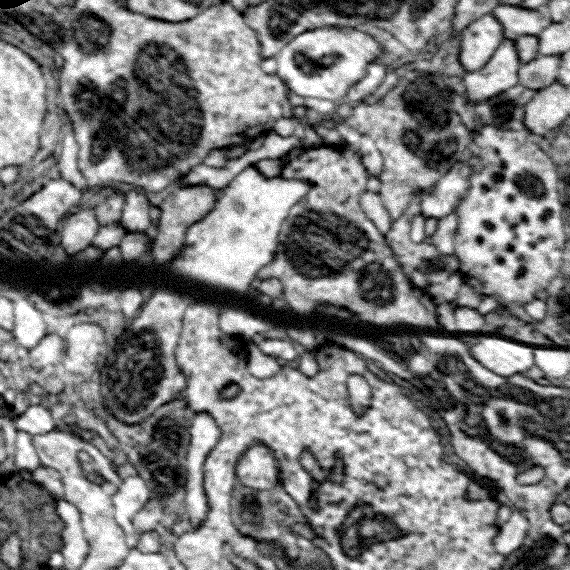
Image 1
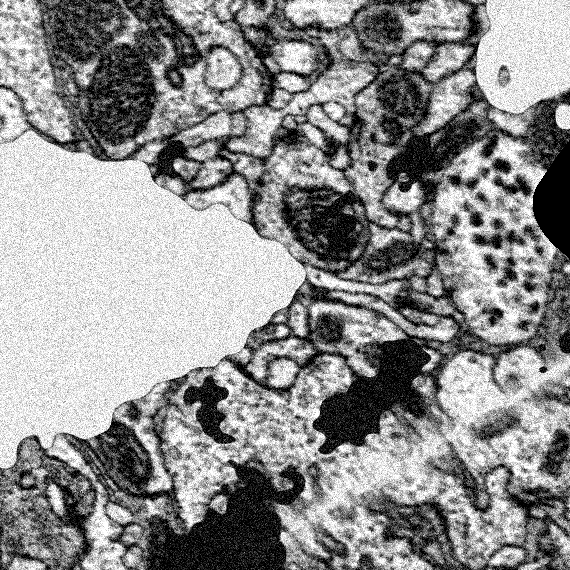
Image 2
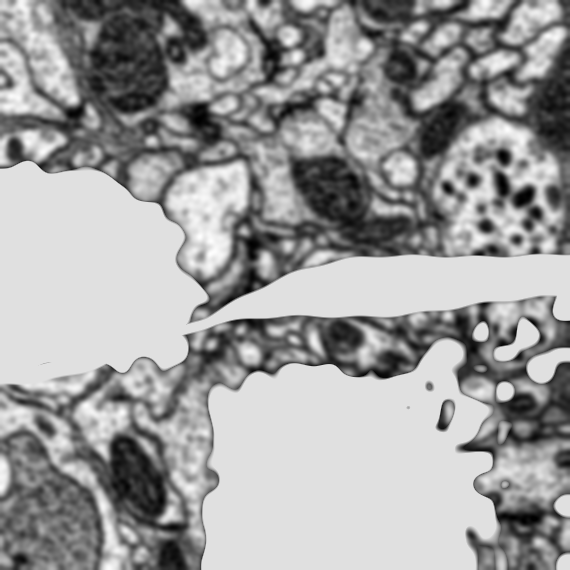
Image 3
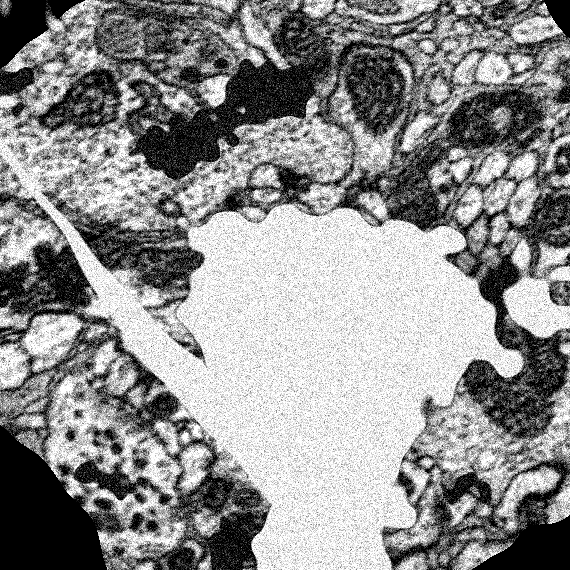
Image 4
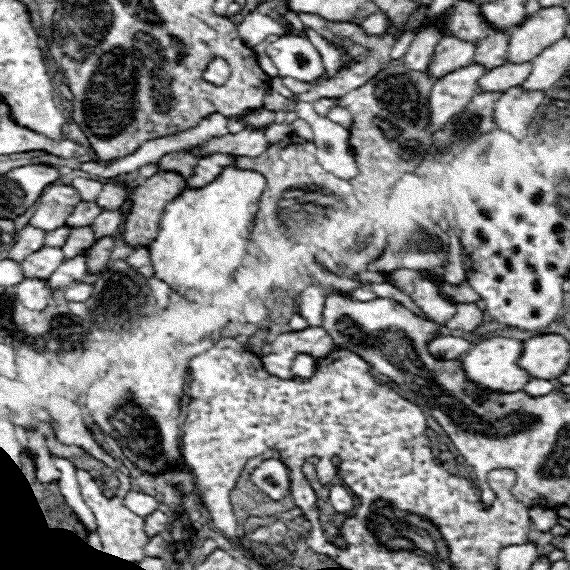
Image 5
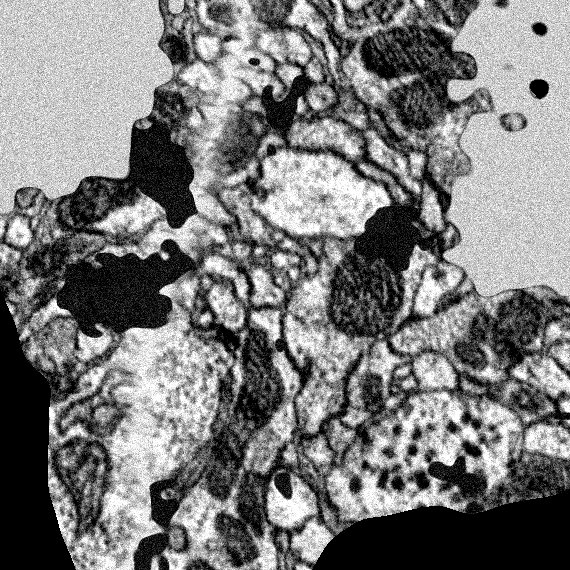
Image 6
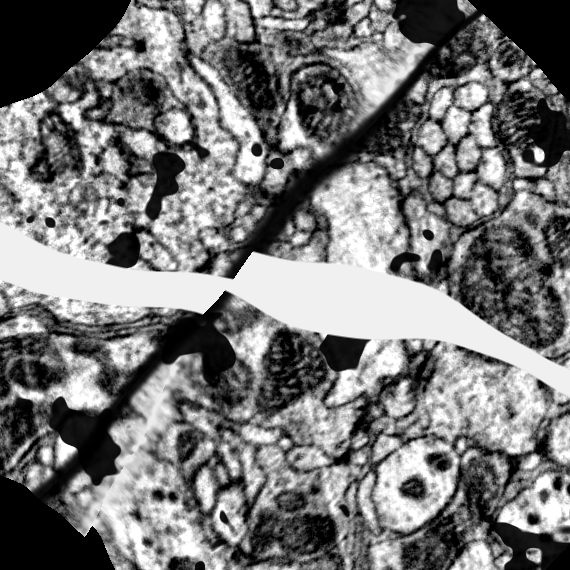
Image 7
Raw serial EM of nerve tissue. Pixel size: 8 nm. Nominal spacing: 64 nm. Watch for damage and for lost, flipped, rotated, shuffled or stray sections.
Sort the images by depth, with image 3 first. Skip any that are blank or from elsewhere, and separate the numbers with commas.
3, 2, 5, 6, 4, 1, 7

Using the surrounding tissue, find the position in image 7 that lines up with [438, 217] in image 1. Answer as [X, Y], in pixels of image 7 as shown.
[222, 481]

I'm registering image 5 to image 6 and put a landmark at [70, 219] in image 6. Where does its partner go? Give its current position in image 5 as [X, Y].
[148, 451]

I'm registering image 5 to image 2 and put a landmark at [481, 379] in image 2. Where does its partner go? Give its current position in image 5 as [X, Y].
[500, 367]

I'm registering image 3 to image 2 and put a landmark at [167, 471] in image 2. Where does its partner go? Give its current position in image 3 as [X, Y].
[177, 488]

